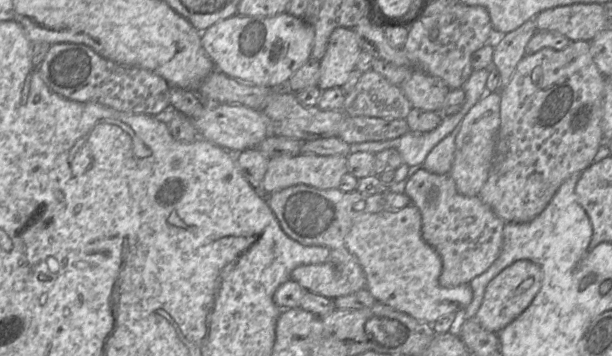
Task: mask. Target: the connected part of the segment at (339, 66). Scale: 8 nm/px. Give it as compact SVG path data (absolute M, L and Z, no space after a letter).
M336 28L328 41L326 52L320 60L318 87L324 91L342 87L348 80L362 49L354 29Z

